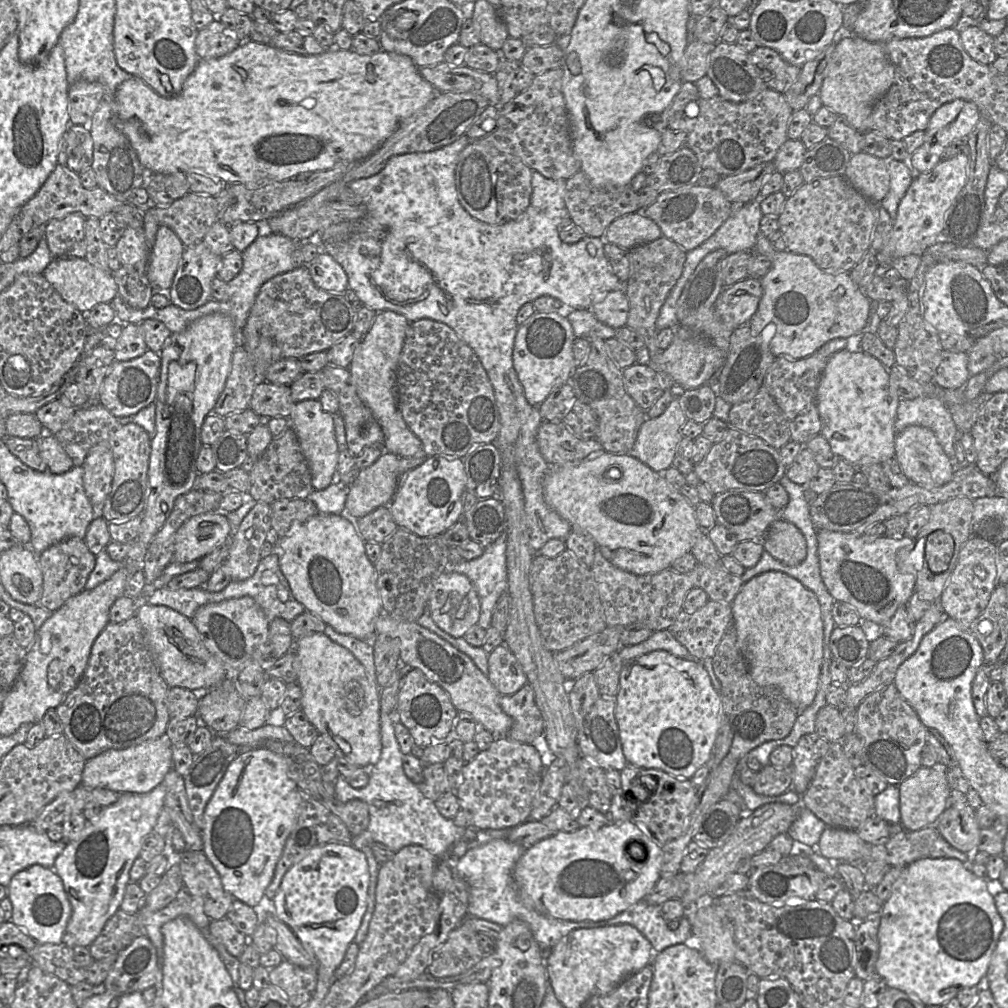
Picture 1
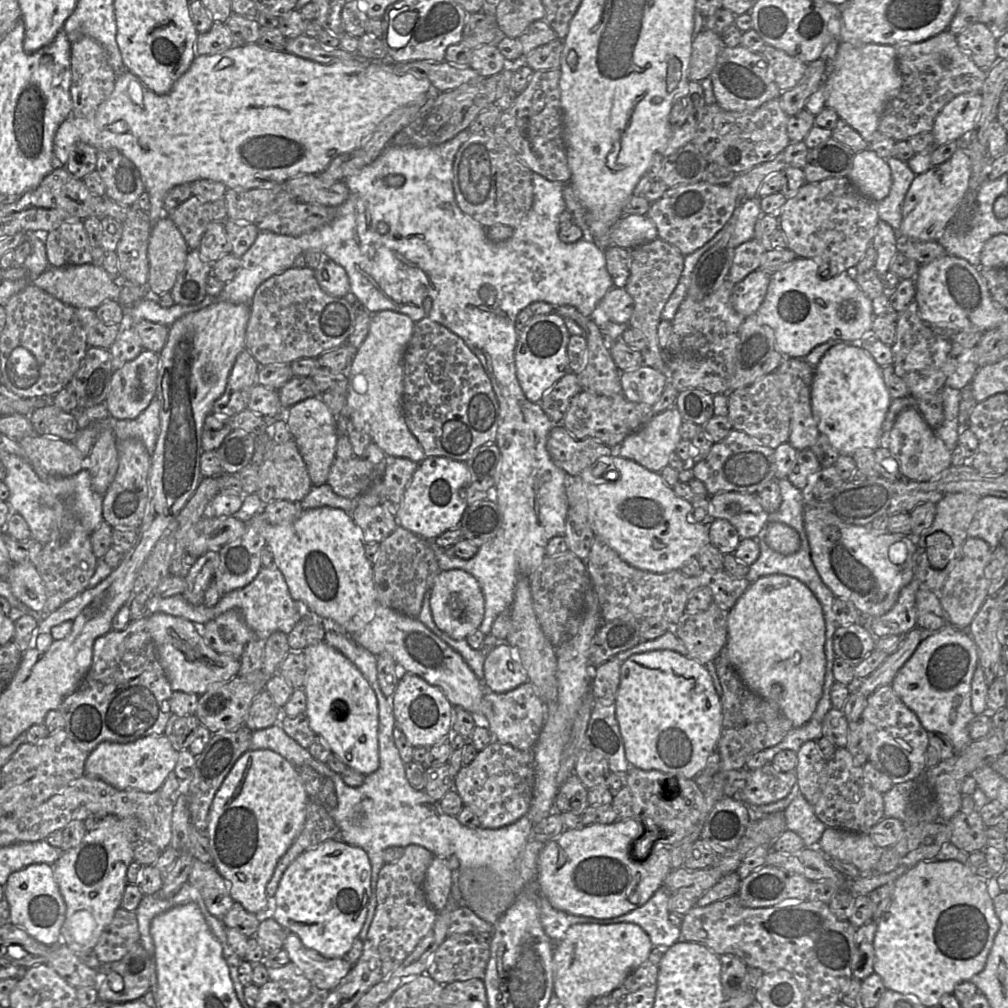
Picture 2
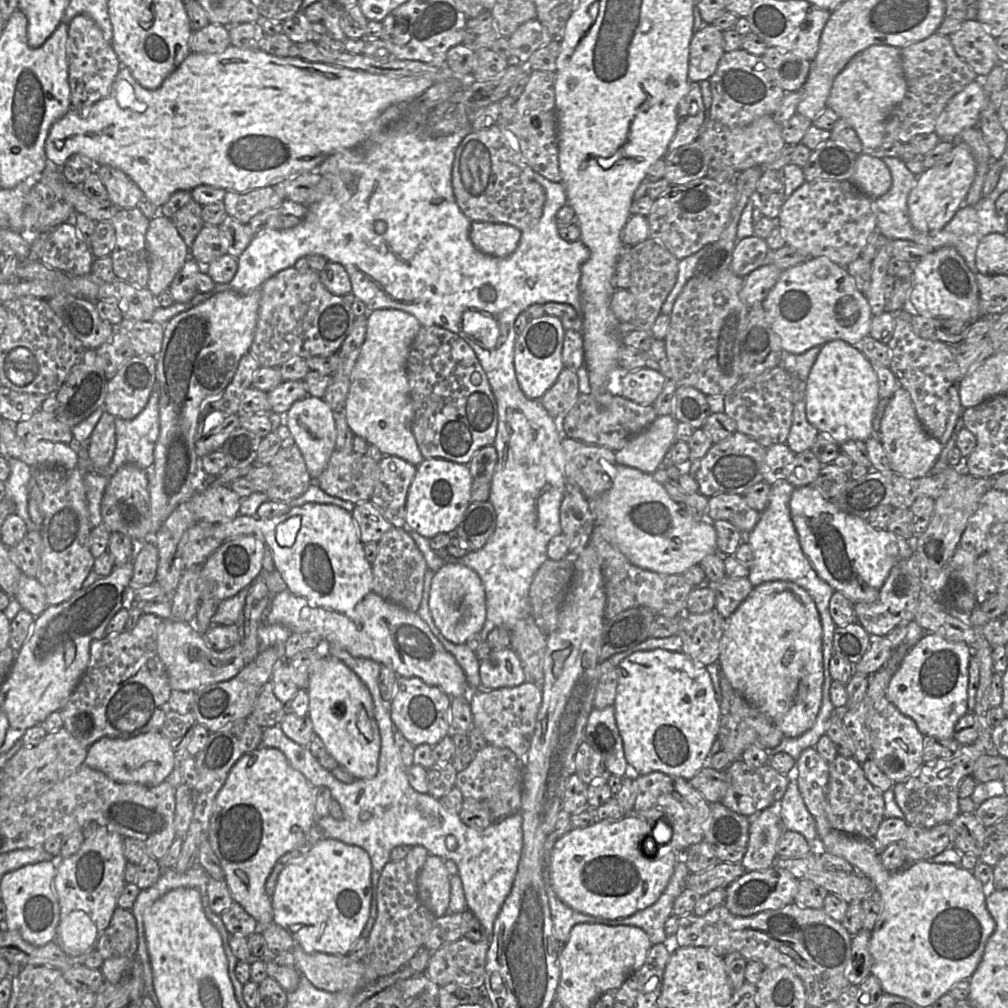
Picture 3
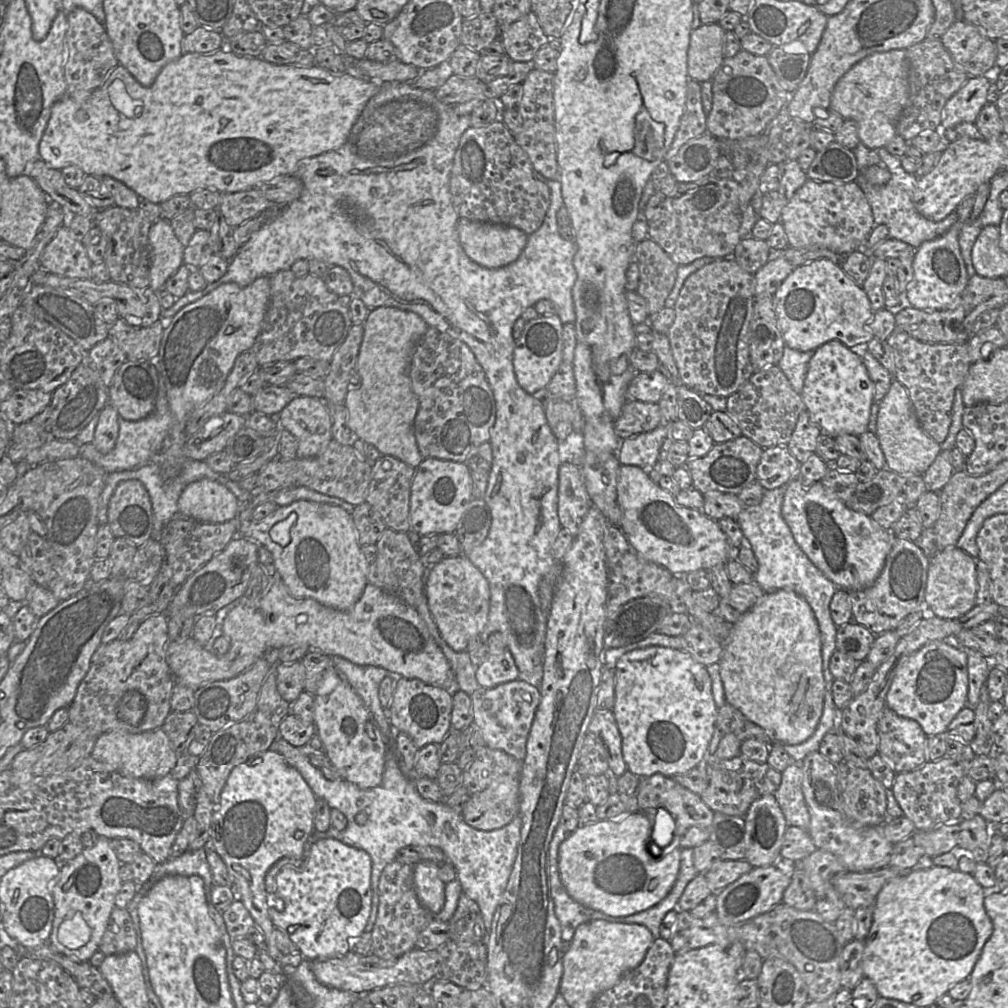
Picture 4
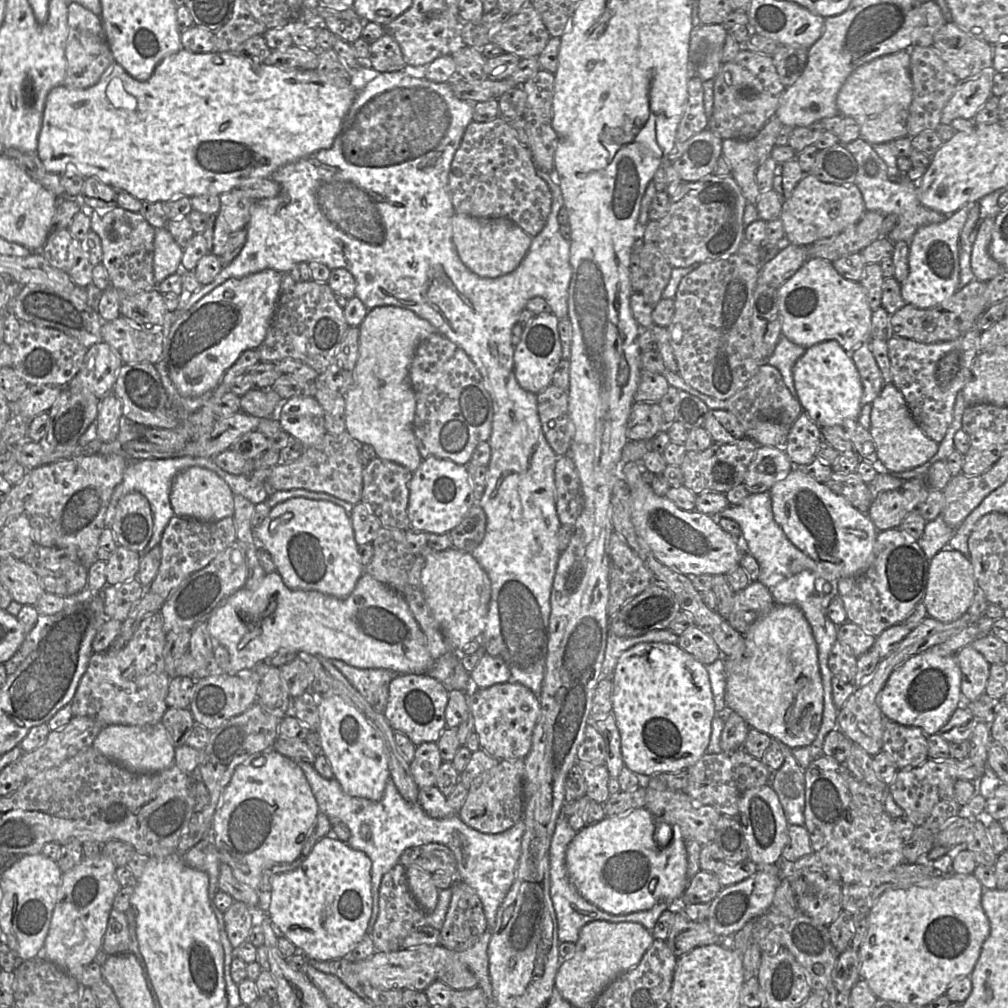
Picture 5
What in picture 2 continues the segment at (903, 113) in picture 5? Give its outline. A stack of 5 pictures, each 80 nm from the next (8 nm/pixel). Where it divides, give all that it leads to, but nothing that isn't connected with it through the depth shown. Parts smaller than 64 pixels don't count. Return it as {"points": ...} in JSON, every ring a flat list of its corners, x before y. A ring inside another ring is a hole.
{"points":[[841,42,834,59,828,63,823,87,825,107,833,109,840,119,869,143,878,130,878,123,886,105,899,94,902,87,897,47]]}

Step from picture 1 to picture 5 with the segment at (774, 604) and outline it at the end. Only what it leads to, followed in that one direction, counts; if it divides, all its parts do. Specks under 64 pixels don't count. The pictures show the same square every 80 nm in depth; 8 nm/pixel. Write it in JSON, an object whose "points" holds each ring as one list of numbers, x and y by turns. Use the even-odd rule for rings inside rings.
{"points":[[776,604,757,620,746,634,744,653,724,657,726,676,725,705,739,714,752,729,769,735,789,748,810,745,816,738,823,714,823,685,818,663,818,648,811,626,796,605]]}

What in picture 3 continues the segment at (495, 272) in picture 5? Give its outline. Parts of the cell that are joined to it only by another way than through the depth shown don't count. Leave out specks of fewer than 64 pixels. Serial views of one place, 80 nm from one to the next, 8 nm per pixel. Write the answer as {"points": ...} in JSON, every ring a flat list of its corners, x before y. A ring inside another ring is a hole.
{"points":[[472,222,469,236,480,252,505,258,518,247,521,231,512,225,503,223]]}

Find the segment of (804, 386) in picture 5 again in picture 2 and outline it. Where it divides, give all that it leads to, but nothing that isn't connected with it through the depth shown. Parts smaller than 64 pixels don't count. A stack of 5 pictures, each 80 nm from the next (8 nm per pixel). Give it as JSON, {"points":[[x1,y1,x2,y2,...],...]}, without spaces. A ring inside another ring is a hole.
{"points":[[839,342,829,348,823,357,821,358,819,364,814,370,813,381,811,385,811,410,813,416,816,420,818,430,821,434,825,435,830,444,842,455,852,456,853,453,859,448,871,448,873,450,880,447,880,439,882,435,882,424,886,418,889,406,891,404,892,398,886,388,884,383,882,368,875,362,872,356,866,350,859,346,859,342]]}

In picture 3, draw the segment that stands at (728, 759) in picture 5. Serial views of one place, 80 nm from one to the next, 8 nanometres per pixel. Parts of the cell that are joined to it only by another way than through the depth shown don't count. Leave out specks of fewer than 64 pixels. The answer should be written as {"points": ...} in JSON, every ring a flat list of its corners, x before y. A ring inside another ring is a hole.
{"points":[[740,758,733,761,724,771,730,777,730,786,720,803,746,817,755,816,768,807,777,807,789,784,789,777,777,772,768,763,754,767,746,764]]}

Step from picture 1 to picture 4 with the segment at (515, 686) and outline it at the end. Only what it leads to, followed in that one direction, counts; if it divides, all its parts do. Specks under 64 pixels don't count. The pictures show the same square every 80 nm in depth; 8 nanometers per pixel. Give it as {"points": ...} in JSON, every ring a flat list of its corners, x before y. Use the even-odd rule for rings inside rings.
{"points":[[506,649,502,654,488,654,477,667,476,680,482,688,494,688,519,678,519,671,511,653]]}

